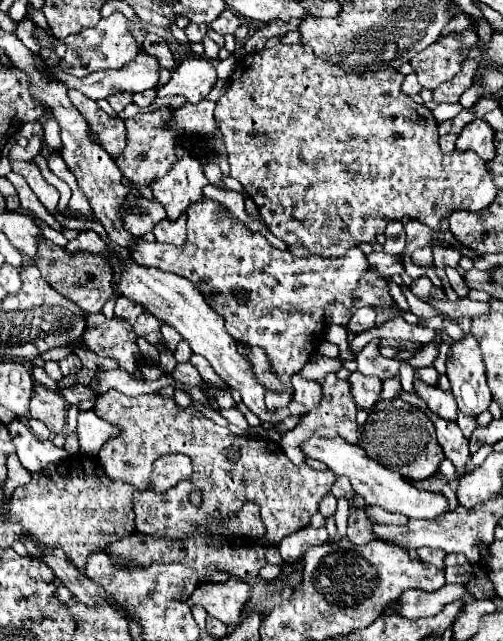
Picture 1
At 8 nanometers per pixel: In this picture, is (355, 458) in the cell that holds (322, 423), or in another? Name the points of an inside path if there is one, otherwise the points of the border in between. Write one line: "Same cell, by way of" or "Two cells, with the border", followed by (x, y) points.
Two cells, with the border (306, 458), (306, 455), (301, 450), (301, 444), (309, 436), (317, 435), (325, 438), (340, 436), (346, 439), (348, 443), (359, 444)

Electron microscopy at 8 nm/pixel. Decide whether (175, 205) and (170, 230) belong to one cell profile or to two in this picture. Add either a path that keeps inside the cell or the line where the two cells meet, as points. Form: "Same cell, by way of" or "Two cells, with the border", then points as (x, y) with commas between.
Two cells, with the border (167, 218), (170, 221), (177, 221), (183, 214), (185, 214)

